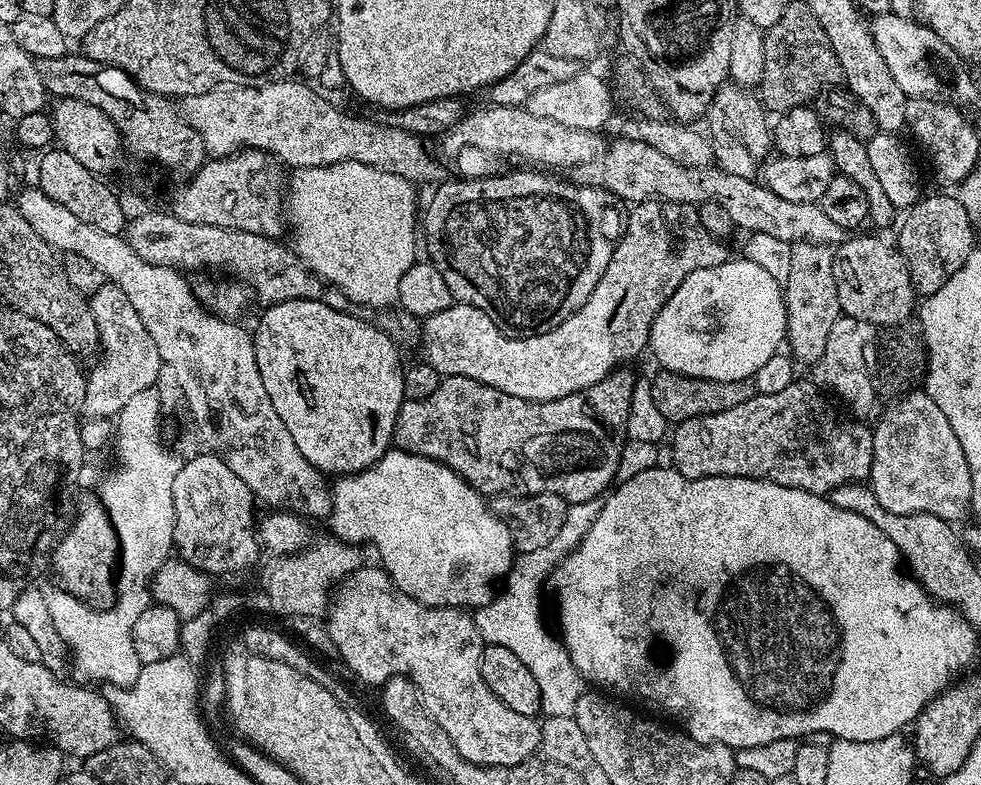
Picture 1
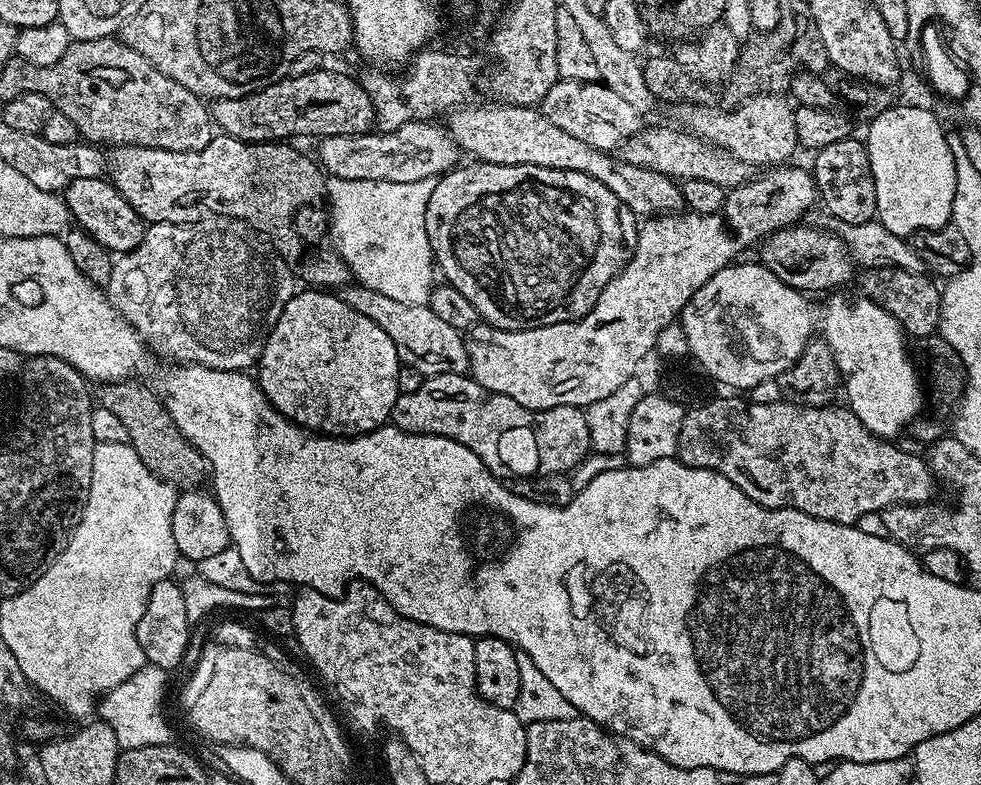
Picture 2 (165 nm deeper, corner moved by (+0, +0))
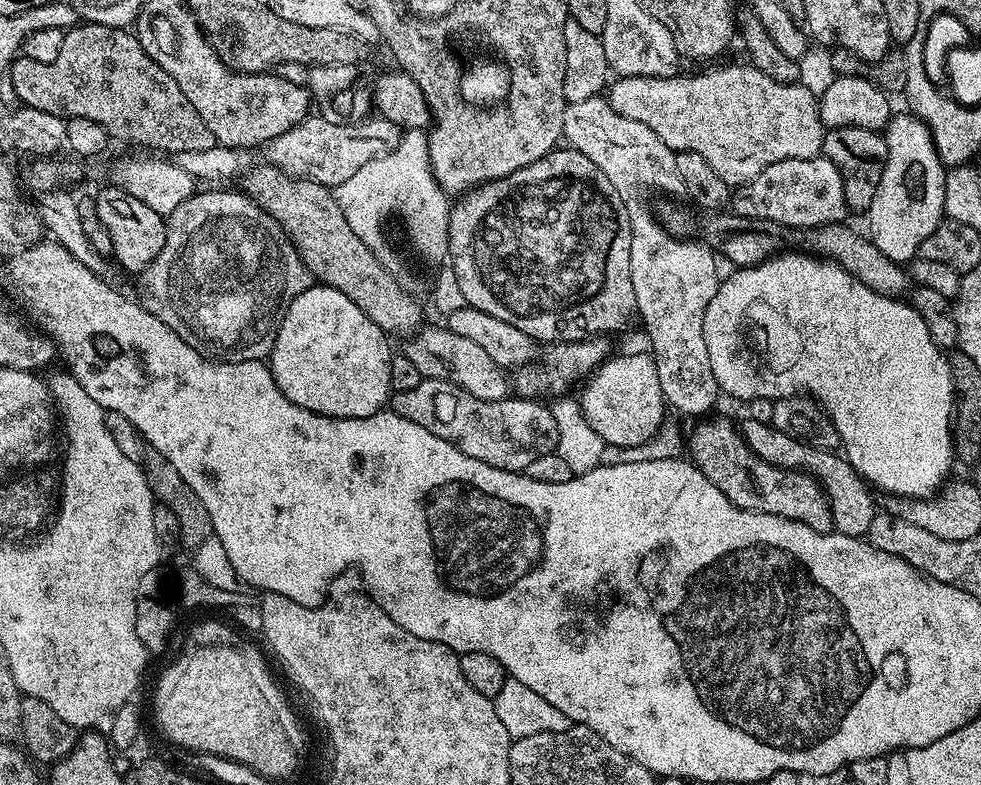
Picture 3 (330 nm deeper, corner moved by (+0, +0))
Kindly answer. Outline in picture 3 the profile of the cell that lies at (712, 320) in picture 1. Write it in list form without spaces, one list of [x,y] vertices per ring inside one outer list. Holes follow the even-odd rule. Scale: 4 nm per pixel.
[[[784,250],[753,268],[736,268],[730,278],[720,282],[714,298],[710,298],[710,306],[706,306],[706,318],[702,318],[702,334],[706,338],[706,351],[710,353],[710,370],[714,370],[714,378],[725,397],[733,396],[741,402],[754,398],[766,398],[775,402],[787,396],[801,394],[815,398],[820,407],[827,412],[834,430],[838,430],[842,455],[848,465],[859,474],[861,481],[872,486],[877,484],[884,494],[905,498],[928,498],[935,493],[932,491],[940,483],[943,485],[949,479],[948,471],[951,470],[952,464],[954,465],[952,430],[956,402],[952,371],[945,349],[935,344],[922,315],[911,303],[872,292],[861,280],[854,279],[846,270],[839,268],[835,260],[826,260],[800,250]]]

